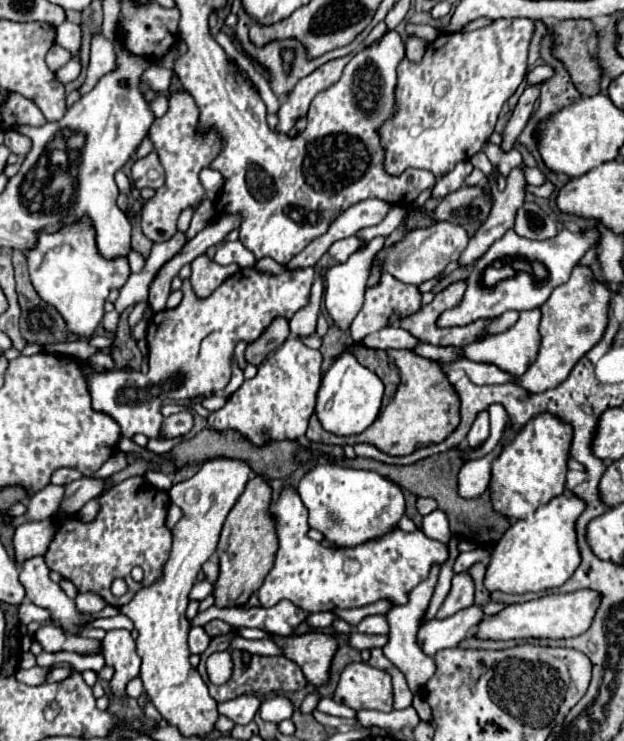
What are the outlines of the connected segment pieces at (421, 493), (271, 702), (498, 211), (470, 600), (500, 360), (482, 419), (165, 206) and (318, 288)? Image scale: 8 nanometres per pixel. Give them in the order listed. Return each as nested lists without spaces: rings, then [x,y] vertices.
[[[455,447],[455,449],[443,451],[443,453],[431,455],[427,459],[421,459],[421,461],[417,461],[413,465],[387,465],[387,463],[367,459],[367,457],[355,457],[355,459],[343,457],[339,461],[335,461],[335,463],[341,465],[341,467],[375,471],[375,473],[391,479],[399,487],[415,493],[417,497],[433,497],[437,501],[439,509],[447,515],[449,527],[451,527],[453,533],[457,533],[463,539],[473,539],[475,543],[481,543],[481,545],[489,545],[491,541],[497,543],[501,539],[501,535],[511,527],[511,521],[505,515],[501,515],[501,513],[497,513],[493,509],[491,491],[487,491],[479,499],[471,499],[471,501],[467,501],[467,499],[457,495],[457,471],[459,471],[459,461],[463,461],[463,451],[465,451],[463,447]]]
[[[275,695],[267,701],[261,703],[259,707],[259,715],[263,721],[273,721],[273,723],[279,723],[283,719],[291,719],[293,715],[293,705],[287,697],[281,697],[281,695]]]
[[[515,167],[507,175],[505,189],[493,191],[493,209],[491,209],[487,221],[471,237],[467,249],[461,253],[461,257],[459,257],[461,265],[477,261],[489,249],[489,245],[493,241],[501,239],[505,235],[505,231],[509,231],[513,227],[515,213],[525,201],[525,193],[527,193],[525,187],[527,187],[527,181],[525,181],[523,167]]]
[[[469,571],[465,573],[459,573],[453,577],[453,587],[451,587],[451,593],[447,595],[445,603],[441,605],[437,617],[449,617],[449,615],[455,615],[457,611],[461,609],[467,609],[475,603],[475,583],[473,583],[473,577]]]
[[[539,309],[521,311],[519,321],[513,327],[509,327],[505,333],[491,335],[491,337],[485,337],[481,341],[475,341],[475,343],[463,347],[461,353],[463,353],[463,357],[467,357],[471,361],[493,363],[493,365],[497,365],[499,369],[503,369],[507,373],[521,375],[535,361],[535,355],[537,355],[537,347],[539,347],[539,331],[537,331],[539,319],[541,319],[541,311]]]
[[[481,411],[477,415],[477,419],[473,421],[471,431],[467,433],[467,443],[471,447],[479,447],[487,437],[489,437],[489,415],[485,411]]]
[[[175,89],[169,97],[169,109],[163,117],[155,119],[149,129],[149,139],[159,153],[161,165],[165,169],[165,183],[157,189],[155,197],[151,197],[141,213],[143,233],[155,241],[167,241],[177,231],[177,217],[185,207],[195,207],[203,197],[203,185],[199,181],[199,171],[209,167],[209,163],[221,153],[223,139],[215,129],[207,129],[199,133],[199,107],[195,105],[193,97],[185,89]]]
[[[317,277],[313,281],[309,303],[289,319],[289,329],[291,329],[293,335],[309,337],[311,333],[315,333],[315,323],[317,323],[317,315],[319,315],[319,307],[321,307],[321,297],[323,297],[323,279]]]

